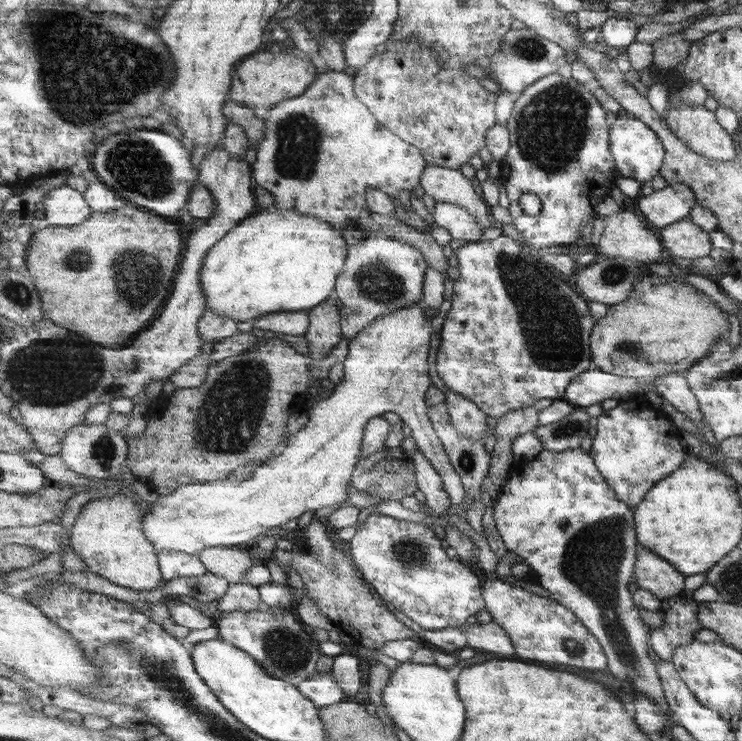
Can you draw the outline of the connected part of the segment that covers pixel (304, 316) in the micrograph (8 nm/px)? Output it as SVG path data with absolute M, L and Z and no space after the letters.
M297 311L266 314L253 322L255 328L269 330L272 333L305 336L309 330L311 319L308 311Z

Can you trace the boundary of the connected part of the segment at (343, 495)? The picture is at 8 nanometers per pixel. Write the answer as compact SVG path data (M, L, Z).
M421 299L418 303L414 305L400 308L392 313L387 313L385 316L374 320L368 327L365 327L354 339L350 339L349 352L347 358L345 359L345 369L346 374L343 377L343 380L334 387L332 393L326 398L320 398L315 396L315 403L312 408L309 410L310 419L309 422L295 434L292 434L288 441L286 442L285 449L282 449L280 453L277 453L271 459L268 459L264 465L256 468L256 471L251 474L249 478L240 478L237 482L233 482L229 479L217 480L207 484L188 484L187 486L180 486L175 492L171 494L163 494L155 502L149 502L150 510L147 513L144 513L144 531L149 537L149 540L152 540L152 543L156 546L156 550L172 550L172 551L181 551L186 552L192 555L199 556L199 553L202 550L220 547L223 546L242 546L244 547L247 542L255 540L257 536L265 534L267 530L278 531L279 528L283 527L287 522L299 518L302 514L309 512L309 510L319 510L319 508L329 508L329 506L339 506L347 505L348 499L350 498L349 487L352 484L352 478L354 472L356 471L356 466L360 463L362 458L362 442L364 439L364 430L367 426L367 423L385 412L395 412L399 417L402 418L402 421L410 427L412 430L412 435L416 439L417 446L420 448L420 451L431 461L431 464L439 471L439 474L442 476L444 487L447 489L451 500L454 502L454 508L459 506L459 504L465 504L465 496L468 494L468 490L462 481L462 478L457 474L456 468L453 466L453 463L450 460L448 450L445 448L443 441L440 439L440 436L437 434L436 428L434 427L432 418L429 416L428 410L430 406L426 400L427 391L430 389L431 380L429 379L429 354L431 354L431 334L433 334L433 322L427 316L427 306L424 306L424 299Z

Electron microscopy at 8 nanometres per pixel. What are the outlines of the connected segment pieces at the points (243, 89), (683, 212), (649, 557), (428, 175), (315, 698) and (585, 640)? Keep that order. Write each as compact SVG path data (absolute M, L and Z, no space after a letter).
M276 49L259 52L255 56L250 55L249 60L244 59L237 66L233 75L230 100L253 110L266 112L287 98L298 98L301 94L305 94L305 90L313 85L321 71L319 66L315 66L309 60L287 54L286 51L275 54L273 50Z
M673 184L638 197L636 204L651 227L663 230L687 219L692 214L692 208L697 205L697 199L690 186Z
M642 544L638 547L634 577L640 588L649 590L661 601L682 594L687 580L673 564Z
M429 165L421 177L420 184L424 192L430 194L436 202L462 206L476 216L481 229L492 228L494 216L489 204L477 194L473 180L463 176L461 170Z
M332 671L318 673L298 684L300 691L317 707L329 707L345 700L346 692L336 683Z
M485 577L484 600L491 620L503 629L515 644L516 656L521 661L543 664L565 664L585 670L605 670L608 656L600 641L575 616L573 611L549 598L531 594L522 587L503 580Z

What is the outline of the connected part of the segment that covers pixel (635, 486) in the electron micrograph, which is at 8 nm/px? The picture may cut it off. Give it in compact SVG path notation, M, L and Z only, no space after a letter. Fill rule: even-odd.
M619 401L616 407L606 410L597 419L597 426L587 445L591 450L593 458L596 460L596 465L608 480L608 483L616 489L620 499L633 508L645 500L648 492L660 480L667 478L667 476L679 470L687 457L691 455L685 447L681 446L682 429L679 426L675 426L669 418L663 418L659 414L655 416L653 408L647 408L647 406L641 408L639 406L639 410L629 410L629 403Z

